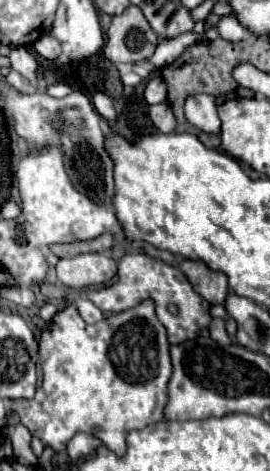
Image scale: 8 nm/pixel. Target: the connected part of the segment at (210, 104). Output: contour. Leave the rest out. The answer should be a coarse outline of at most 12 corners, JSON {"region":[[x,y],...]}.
{"region":[[202,93],[188,97],[184,111],[194,127],[220,135],[216,99]]}

